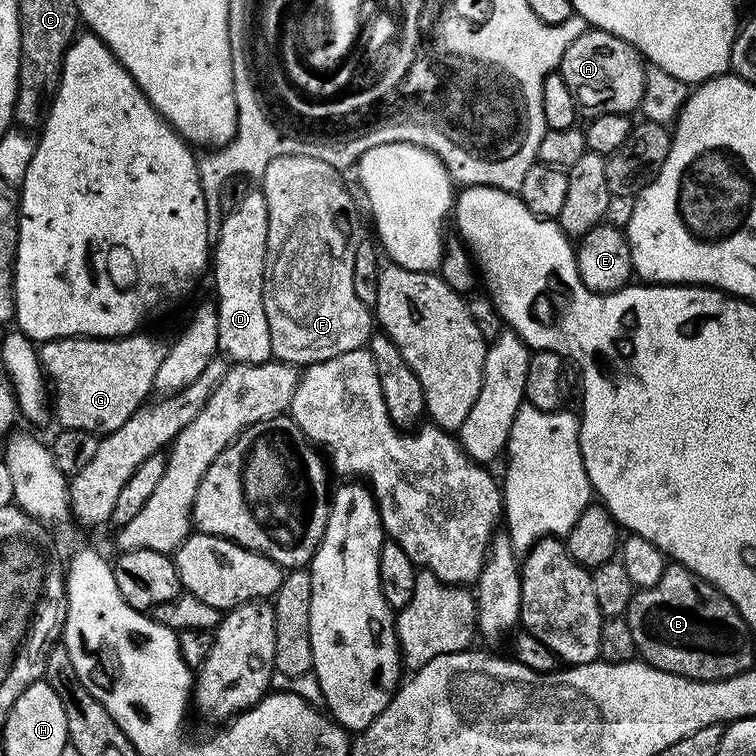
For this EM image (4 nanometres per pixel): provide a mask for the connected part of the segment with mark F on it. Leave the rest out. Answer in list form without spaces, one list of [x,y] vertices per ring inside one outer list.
[[[286,154],[274,158],[270,166],[266,166],[262,177],[262,191],[266,198],[266,210],[268,211],[268,233],[266,234],[266,266],[264,267],[264,305],[266,306],[266,322],[270,322],[270,346],[273,357],[277,361],[293,366],[307,366],[317,364],[323,360],[329,360],[335,356],[346,354],[350,350],[358,350],[365,347],[369,336],[374,331],[374,316],[369,305],[363,304],[358,299],[358,293],[354,290],[354,254],[356,244],[352,240],[352,196],[348,193],[346,185],[340,181],[341,173],[334,166],[327,165],[319,158],[302,158],[302,154]]]

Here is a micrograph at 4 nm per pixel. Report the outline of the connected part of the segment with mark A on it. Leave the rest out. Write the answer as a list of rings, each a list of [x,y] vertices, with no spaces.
[[[589,27],[580,38],[570,43],[558,67],[560,77],[570,86],[570,94],[577,105],[588,114],[632,114],[642,102],[642,90],[646,86],[646,61],[636,47],[622,38]]]

